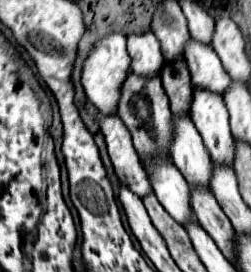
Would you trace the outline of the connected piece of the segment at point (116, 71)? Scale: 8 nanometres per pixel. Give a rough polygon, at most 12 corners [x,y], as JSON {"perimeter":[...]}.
{"perimeter":[[125,35],[95,41],[81,69],[87,99],[115,113],[129,73]]}

